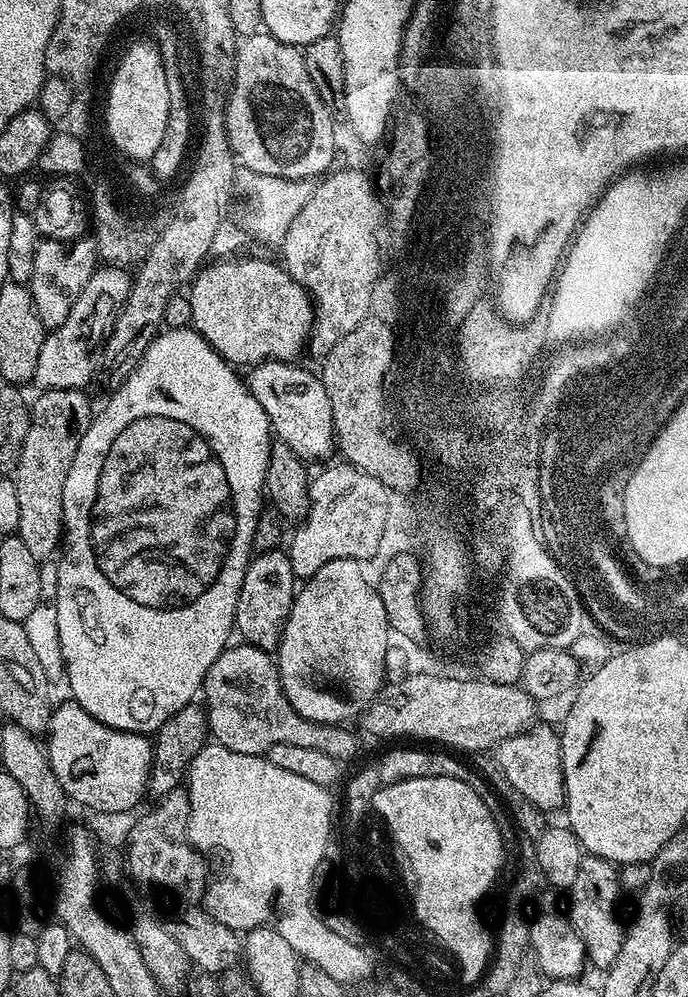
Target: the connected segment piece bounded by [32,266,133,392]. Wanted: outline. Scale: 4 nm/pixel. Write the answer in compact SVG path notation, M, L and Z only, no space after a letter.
M111 266L97 267L93 272L90 282L78 294L74 306L70 308L70 314L66 314L66 322L62 326L51 329L45 335L42 342L42 351L38 353L38 366L34 366L32 380L37 384L37 389L49 392L50 390L70 390L71 388L87 389L88 383L92 380L92 375L96 372L96 360L98 364L98 353L102 348L102 332L100 328L107 329L115 321L116 315L120 313L120 307L126 302L126 298L132 289L133 277L128 268Z

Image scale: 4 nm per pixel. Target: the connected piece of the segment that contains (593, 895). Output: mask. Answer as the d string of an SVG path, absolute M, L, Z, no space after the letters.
M587 854L578 866L578 875L574 877L574 886L567 889L568 904L572 907L570 919L578 930L586 949L587 959L600 970L606 970L618 958L626 935L625 921L620 921L620 912L616 903L620 900L620 884L616 881L617 865L597 856Z

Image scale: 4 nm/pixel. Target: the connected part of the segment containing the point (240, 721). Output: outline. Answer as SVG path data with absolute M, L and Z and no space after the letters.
M233 643L225 648L223 654L214 662L214 666L210 666L210 670L204 675L202 707L208 713L208 731L211 739L226 746L226 750L234 750L238 754L264 756L272 744L282 742L286 742L289 746L306 746L309 750L322 750L322 754L330 754L330 758L341 762L347 762L356 752L356 736L352 732L347 732L349 730L347 727L315 724L302 718L298 710L290 706L280 685L280 671L276 668L273 653L255 648L252 644Z

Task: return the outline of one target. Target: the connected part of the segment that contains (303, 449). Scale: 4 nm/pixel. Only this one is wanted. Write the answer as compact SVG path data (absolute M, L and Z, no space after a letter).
M264 360L249 371L252 373L246 376L246 383L262 410L266 410L276 440L286 442L286 446L305 462L327 461L336 443L330 398L326 398L326 386L319 375L298 365L287 360Z

